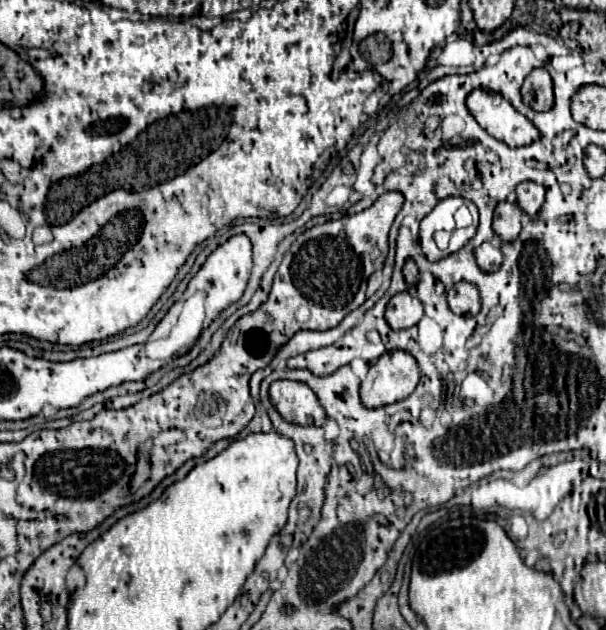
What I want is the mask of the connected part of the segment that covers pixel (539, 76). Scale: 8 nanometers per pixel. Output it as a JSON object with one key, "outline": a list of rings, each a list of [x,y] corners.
{"outline":[[[536,68],[526,76],[522,84],[522,100],[526,106],[530,106],[536,112],[544,112],[552,108],[554,104],[552,78],[544,68]]]}

